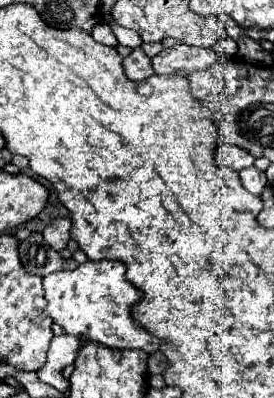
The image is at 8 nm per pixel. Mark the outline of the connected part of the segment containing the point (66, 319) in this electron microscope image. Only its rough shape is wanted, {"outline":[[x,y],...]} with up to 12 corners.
{"outline":[[120,261],[44,277],[46,313],[68,335],[158,351],[134,323],[142,291]]}

